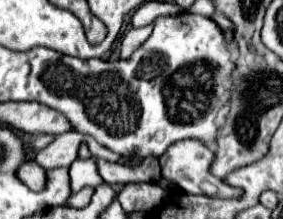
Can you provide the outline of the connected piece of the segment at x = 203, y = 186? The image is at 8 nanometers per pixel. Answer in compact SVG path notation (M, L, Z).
M178 141L170 145L170 149L160 157L162 175L168 175L168 181L178 185L178 189L182 189L184 193L222 197L222 199L240 199L242 189L226 185L226 179L222 177L214 177L214 173L210 173L212 163L214 163L214 153L200 141Z

